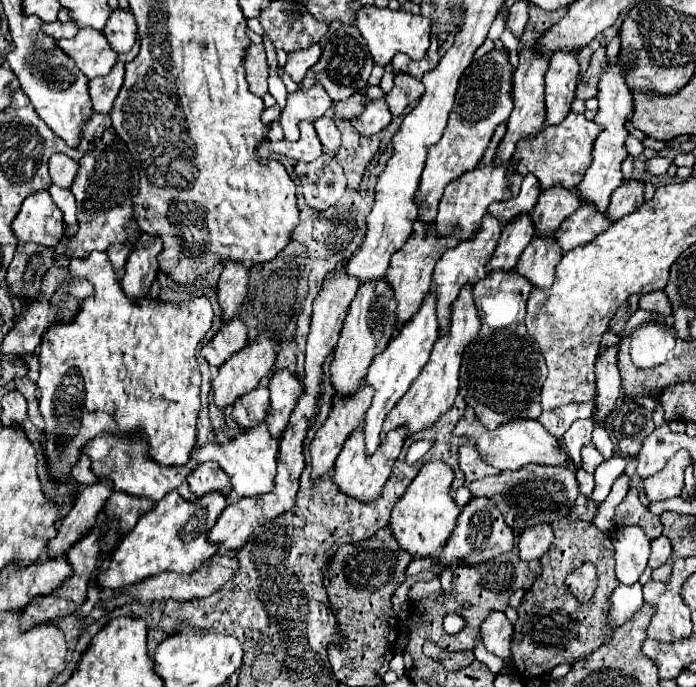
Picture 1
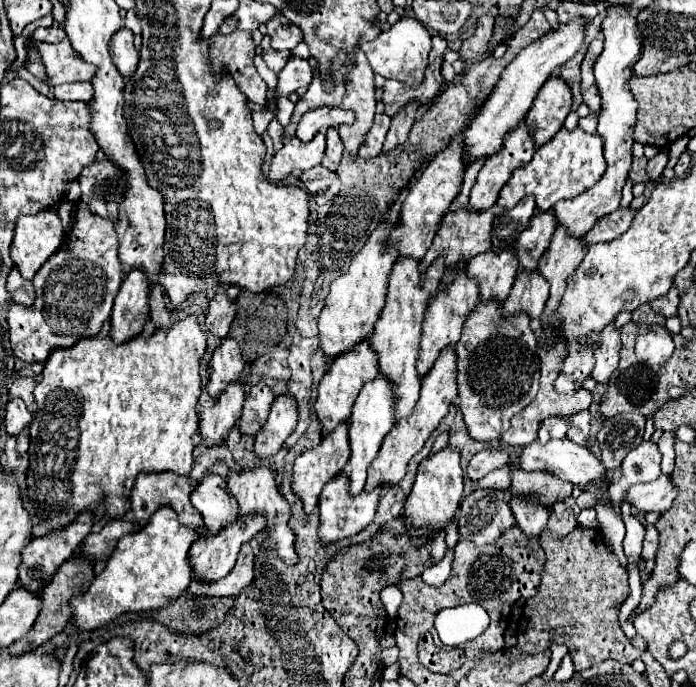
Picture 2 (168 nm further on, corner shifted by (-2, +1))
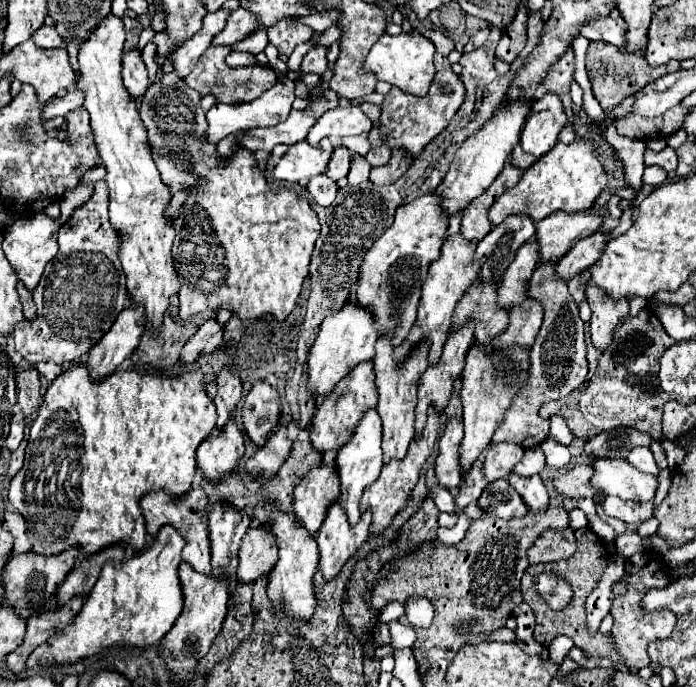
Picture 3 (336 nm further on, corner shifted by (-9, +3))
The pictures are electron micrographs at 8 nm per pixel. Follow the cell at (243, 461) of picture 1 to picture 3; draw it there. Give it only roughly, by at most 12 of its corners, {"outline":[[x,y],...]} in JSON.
{"outline":[[260,500],[254,518],[278,546],[268,598],[310,618],[316,598],[316,538],[278,502]]}

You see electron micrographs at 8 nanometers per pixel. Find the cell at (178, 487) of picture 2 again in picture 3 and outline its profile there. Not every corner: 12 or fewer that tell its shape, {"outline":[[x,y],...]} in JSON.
{"outline":[[164,490],[140,500],[146,528],[172,524],[186,540],[182,560],[210,574],[206,518],[188,508],[188,494]]}

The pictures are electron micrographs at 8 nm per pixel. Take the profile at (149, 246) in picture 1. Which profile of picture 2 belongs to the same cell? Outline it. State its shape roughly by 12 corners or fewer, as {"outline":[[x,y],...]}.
{"outline":[[133,270],[115,296],[109,336],[123,344],[149,316],[147,278]]}

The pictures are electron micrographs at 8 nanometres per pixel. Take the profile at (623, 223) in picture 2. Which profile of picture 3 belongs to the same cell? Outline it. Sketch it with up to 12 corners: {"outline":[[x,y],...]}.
{"outline":[[610,232],[582,238],[556,266],[570,280],[604,252]]}

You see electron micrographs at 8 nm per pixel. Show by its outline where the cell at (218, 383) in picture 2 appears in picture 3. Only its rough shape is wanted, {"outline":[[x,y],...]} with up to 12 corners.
{"outline":[[230,368],[216,376],[216,424],[232,416],[240,400],[242,380]]}

